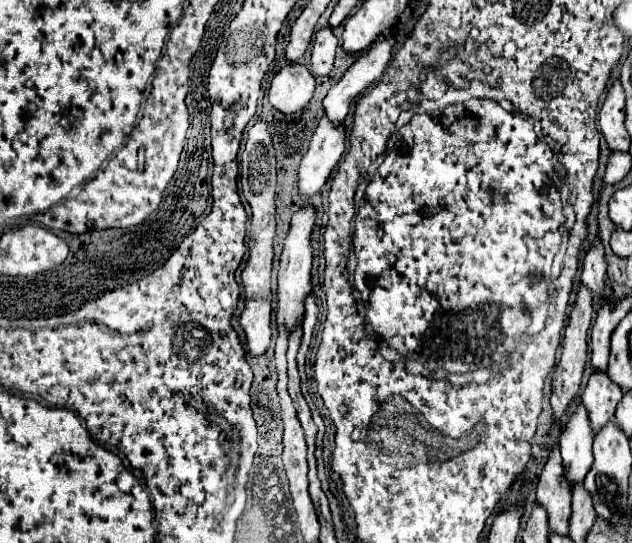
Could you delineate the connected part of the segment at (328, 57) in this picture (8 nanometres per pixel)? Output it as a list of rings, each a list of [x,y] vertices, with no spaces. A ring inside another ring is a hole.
[[[323,28],[315,34],[315,44],[311,52],[311,66],[309,70],[315,76],[327,76],[333,68],[335,60],[335,50],[337,50],[337,38],[333,36],[331,28]]]

